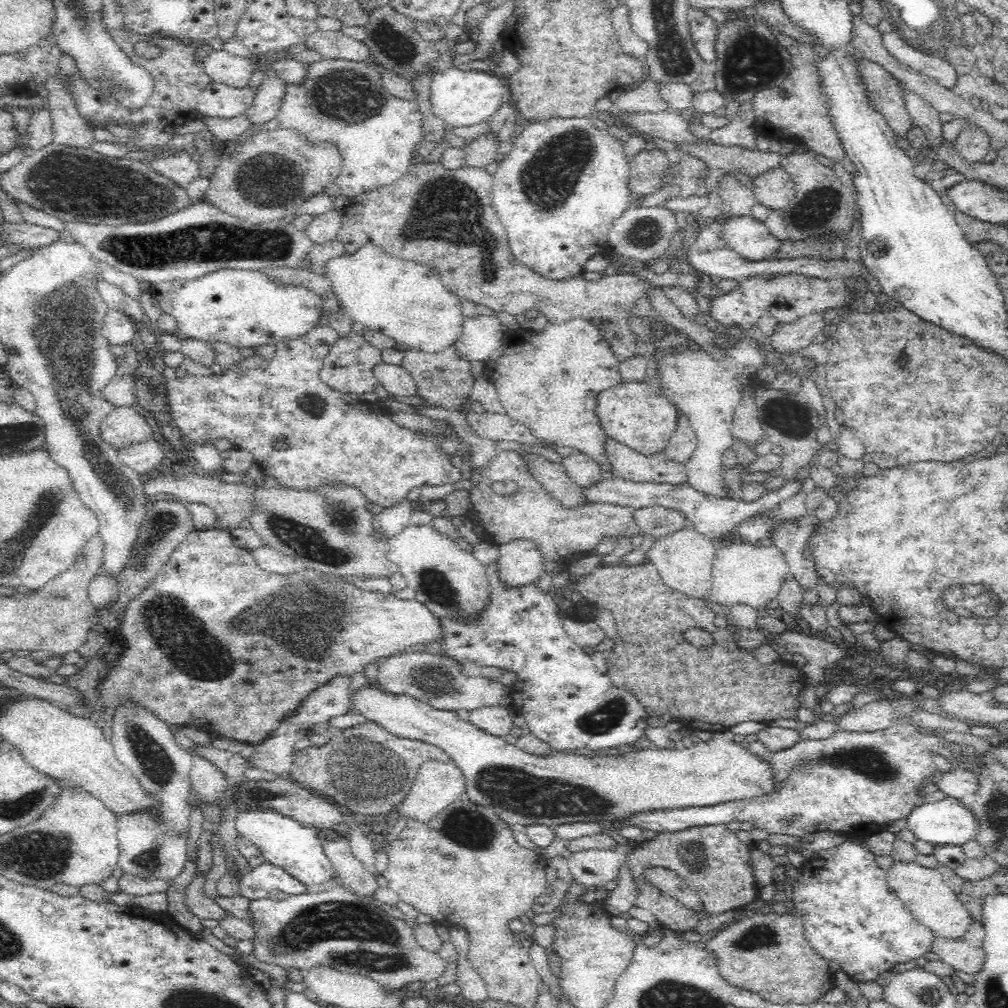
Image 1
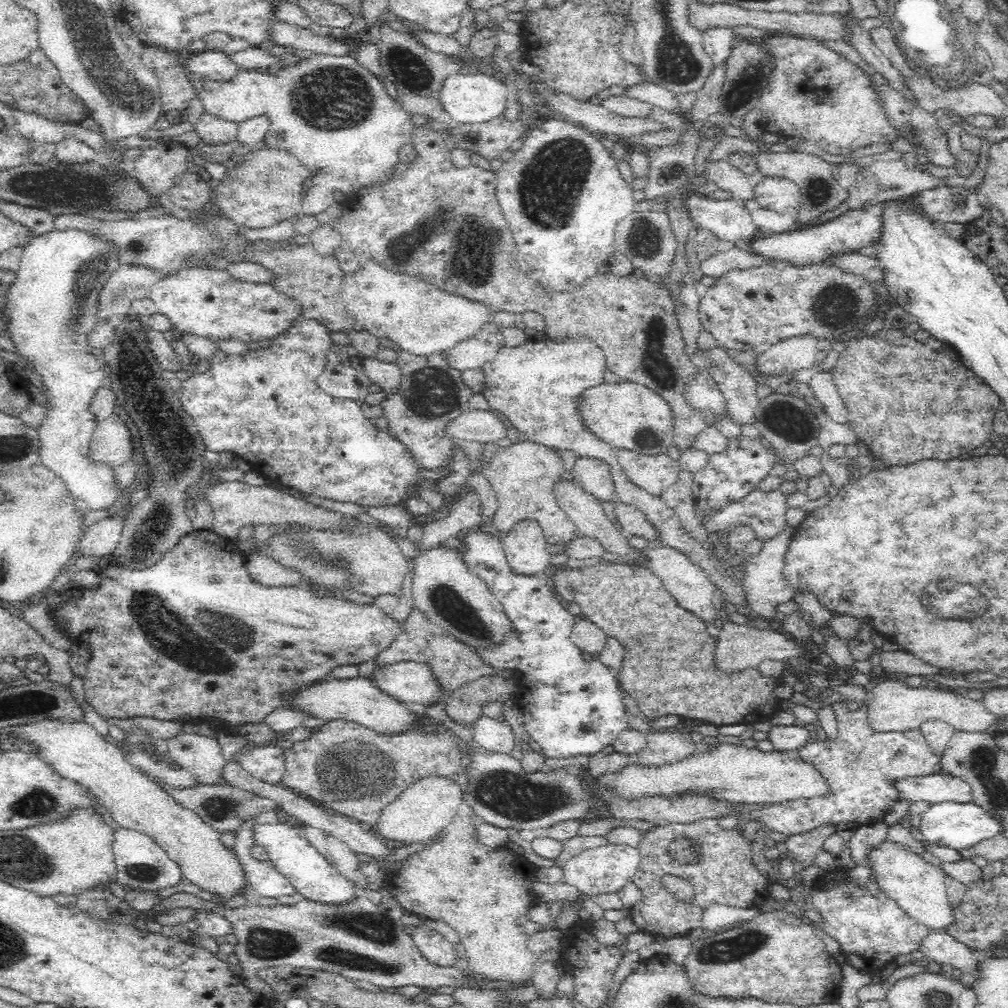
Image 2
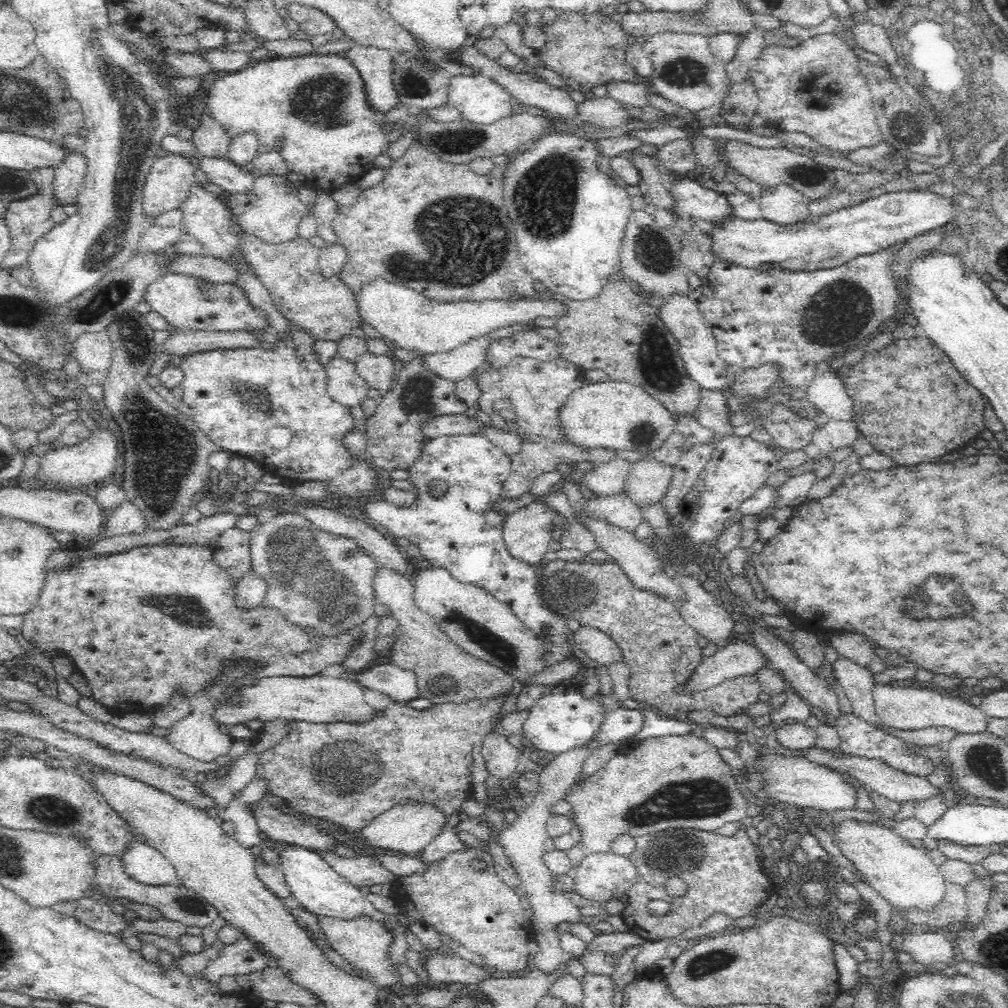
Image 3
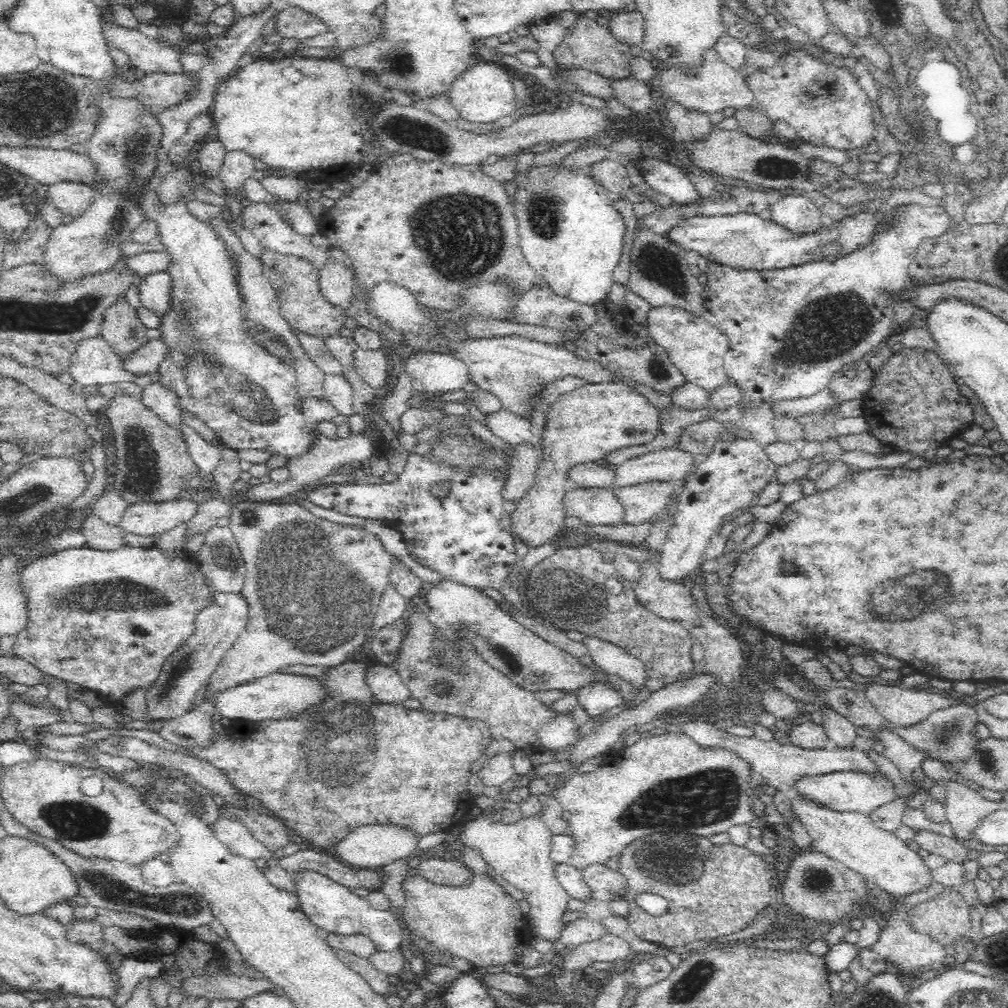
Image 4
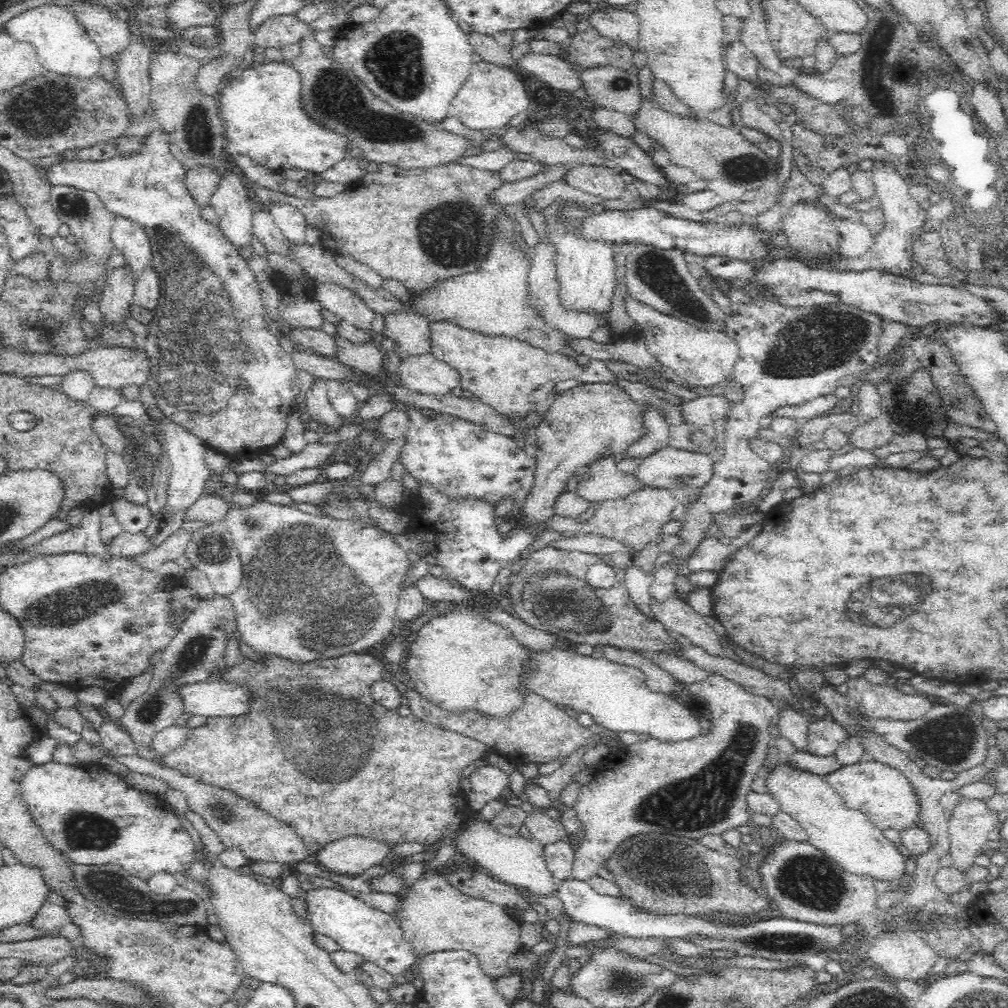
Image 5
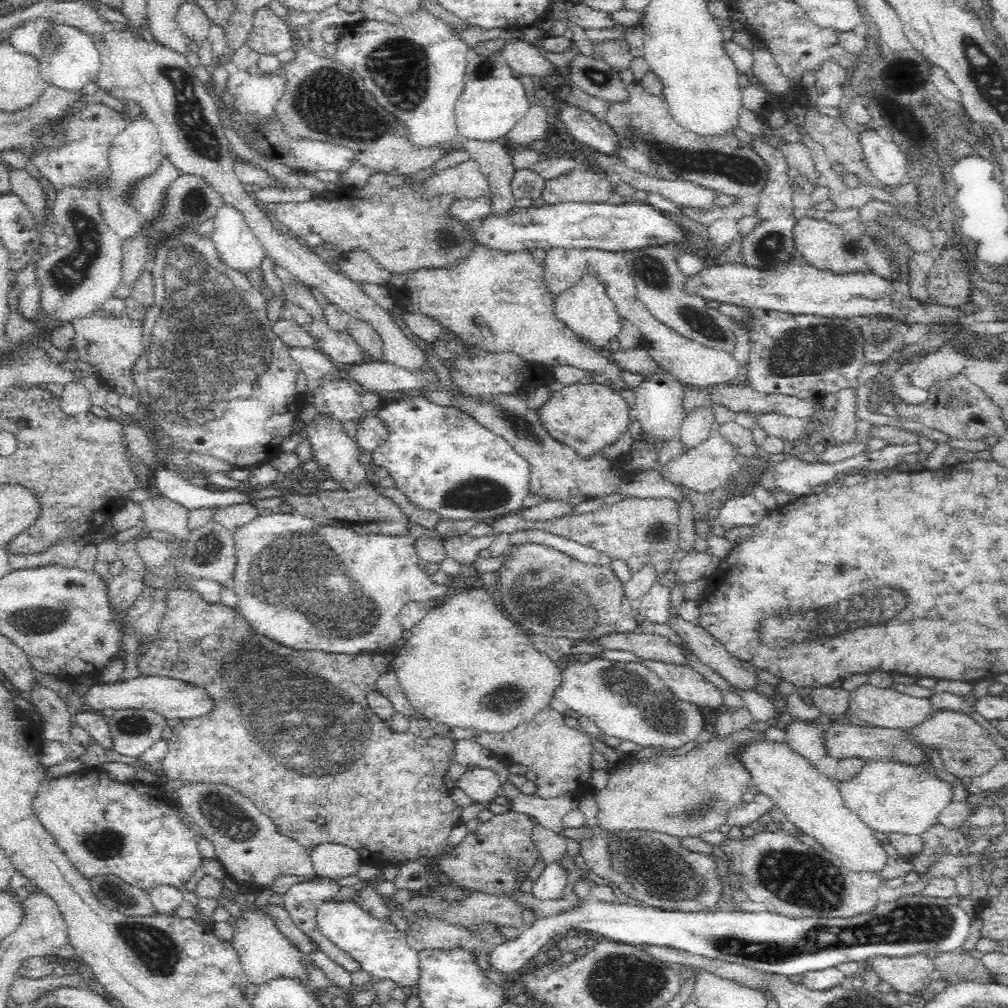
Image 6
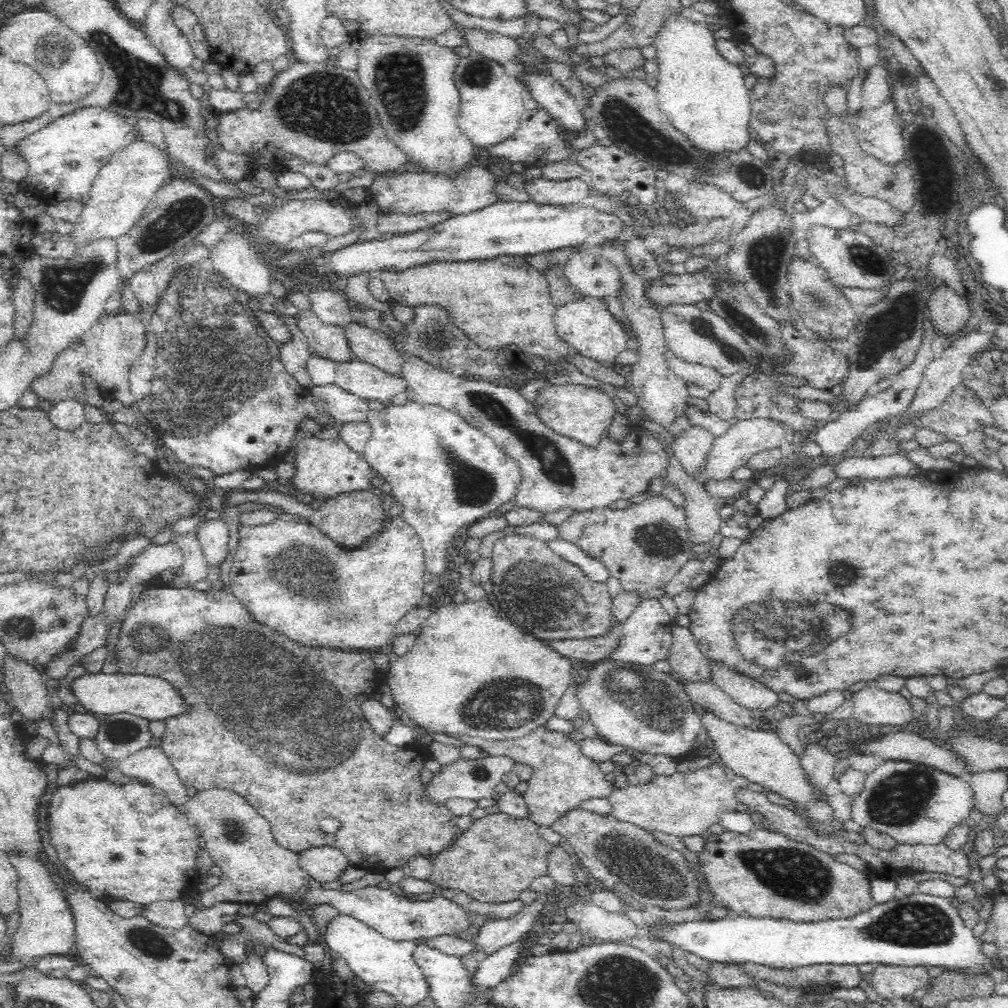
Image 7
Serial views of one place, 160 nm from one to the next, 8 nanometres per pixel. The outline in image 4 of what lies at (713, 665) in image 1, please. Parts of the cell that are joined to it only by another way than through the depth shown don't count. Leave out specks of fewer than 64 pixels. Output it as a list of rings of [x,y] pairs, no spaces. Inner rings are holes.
[[[590,545],[557,547],[554,554],[543,558],[542,562],[532,567],[529,573],[525,574],[524,580],[525,596],[531,610],[535,611],[539,620],[564,632],[578,631],[586,636],[596,636],[622,648],[628,654],[641,660],[641,663],[646,667],[644,689],[648,689],[650,692],[658,691],[676,682],[680,676],[690,674],[694,670],[692,650],[695,641],[689,631],[683,628],[678,620],[661,618],[640,604],[631,582],[626,578],[621,578],[621,574],[618,573],[615,566],[604,561],[601,552],[590,547]],[[611,577],[620,579],[622,582],[623,590],[617,595],[608,592],[604,585],[605,581]]]

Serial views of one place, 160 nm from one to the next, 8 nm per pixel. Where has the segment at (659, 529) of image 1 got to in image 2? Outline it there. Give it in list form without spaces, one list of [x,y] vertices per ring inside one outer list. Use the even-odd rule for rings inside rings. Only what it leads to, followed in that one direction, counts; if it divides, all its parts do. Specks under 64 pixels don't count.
[[[619,500],[616,501],[614,514],[621,530],[627,536],[642,536],[650,544],[658,543],[660,531],[650,523],[650,519],[644,516],[635,506],[626,505]]]

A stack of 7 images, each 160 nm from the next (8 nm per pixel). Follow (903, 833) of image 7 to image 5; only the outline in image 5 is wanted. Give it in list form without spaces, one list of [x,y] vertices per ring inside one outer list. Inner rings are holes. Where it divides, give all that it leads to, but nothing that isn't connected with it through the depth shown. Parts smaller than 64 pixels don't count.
[[[864,759],[857,764],[843,766],[841,770],[825,775],[822,779],[836,791],[846,808],[863,812],[868,820],[882,830],[901,831],[919,825],[916,795],[909,781],[894,768],[872,759]]]

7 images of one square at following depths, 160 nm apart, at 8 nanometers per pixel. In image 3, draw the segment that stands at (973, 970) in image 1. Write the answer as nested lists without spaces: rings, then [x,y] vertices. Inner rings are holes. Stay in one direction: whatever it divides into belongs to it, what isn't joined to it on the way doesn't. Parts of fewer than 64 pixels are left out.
[[[918,930],[904,935],[902,950],[912,956],[912,960],[926,964],[954,960],[954,947],[952,939],[944,931]]]

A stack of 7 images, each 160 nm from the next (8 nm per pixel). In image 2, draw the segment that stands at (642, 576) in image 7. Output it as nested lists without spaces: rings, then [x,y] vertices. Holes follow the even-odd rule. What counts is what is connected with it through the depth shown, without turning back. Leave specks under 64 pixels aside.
[[[625,448],[615,449],[614,451],[628,480],[651,495],[660,496],[663,490],[670,488],[678,480],[679,472],[682,469],[679,466],[679,461],[672,460],[666,453],[645,455]]]

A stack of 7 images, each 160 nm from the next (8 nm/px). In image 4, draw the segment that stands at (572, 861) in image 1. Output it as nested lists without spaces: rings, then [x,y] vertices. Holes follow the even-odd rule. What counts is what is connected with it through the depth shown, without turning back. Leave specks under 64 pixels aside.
[[[594,863],[581,869],[581,875],[593,900],[610,903],[626,898],[628,879],[622,871],[612,870],[605,863]]]

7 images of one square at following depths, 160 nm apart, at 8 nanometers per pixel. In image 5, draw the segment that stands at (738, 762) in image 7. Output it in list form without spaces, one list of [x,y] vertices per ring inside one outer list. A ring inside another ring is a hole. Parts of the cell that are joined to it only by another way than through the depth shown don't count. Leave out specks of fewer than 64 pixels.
[[[783,765],[774,766],[772,771],[764,775],[768,792],[772,793],[776,801],[780,803],[782,811],[800,823],[800,826],[807,832],[810,844],[824,851],[830,858],[836,860],[842,868],[852,874],[866,875],[874,881],[880,882],[903,880],[902,878],[906,876],[906,862],[909,858],[904,856],[898,850],[898,847],[884,835],[884,830],[868,820],[863,812],[846,808],[845,804],[841,802],[841,798],[837,796],[836,791],[828,786],[828,783],[824,782],[822,777],[807,772],[791,772],[789,768],[785,768]]]

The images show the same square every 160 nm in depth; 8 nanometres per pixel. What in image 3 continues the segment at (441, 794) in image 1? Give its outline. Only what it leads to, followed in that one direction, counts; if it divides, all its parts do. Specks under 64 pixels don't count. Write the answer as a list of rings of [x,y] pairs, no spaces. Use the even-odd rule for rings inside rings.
[[[410,799],[392,805],[392,808],[376,816],[368,826],[364,826],[360,830],[360,837],[357,837],[357,842],[374,849],[420,855],[425,846],[442,832],[442,826],[446,822],[444,809],[438,807],[434,801],[414,801],[414,799]]]

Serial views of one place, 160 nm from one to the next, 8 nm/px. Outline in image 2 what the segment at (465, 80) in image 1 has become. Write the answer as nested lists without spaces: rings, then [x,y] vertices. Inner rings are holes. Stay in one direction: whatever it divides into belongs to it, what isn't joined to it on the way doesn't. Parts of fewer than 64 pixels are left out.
[[[478,69],[469,74],[454,73],[444,77],[436,92],[443,112],[453,118],[453,125],[482,124],[503,115],[506,109],[506,87],[498,76],[490,76]]]

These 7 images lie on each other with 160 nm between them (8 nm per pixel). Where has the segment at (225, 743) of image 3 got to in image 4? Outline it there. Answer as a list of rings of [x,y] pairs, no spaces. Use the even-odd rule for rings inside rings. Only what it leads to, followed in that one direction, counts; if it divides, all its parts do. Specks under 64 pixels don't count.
[[[242,502],[234,506],[228,520],[245,564],[245,580],[241,591],[250,604],[249,620],[246,629],[236,638],[232,648],[223,654],[215,672],[206,680],[202,702],[181,717],[156,726],[164,740],[185,749],[208,749],[217,744],[217,733],[212,728],[212,716],[216,714],[216,694],[269,676],[283,667],[299,664],[334,668],[348,662],[350,654],[360,644],[364,644],[382,593],[389,585],[388,573],[393,555],[386,551],[376,536],[362,527],[340,525],[318,518],[295,502],[280,505]]]

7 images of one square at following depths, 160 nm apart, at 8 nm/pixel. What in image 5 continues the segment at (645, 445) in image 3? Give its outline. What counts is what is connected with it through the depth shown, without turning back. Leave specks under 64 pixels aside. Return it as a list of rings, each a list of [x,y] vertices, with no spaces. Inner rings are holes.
[[[600,382],[580,384],[555,394],[548,415],[534,428],[537,446],[534,449],[533,456],[536,461],[536,468],[528,494],[520,502],[522,520],[519,526],[529,527],[533,532],[542,531],[542,524],[548,524],[550,520],[554,519],[556,500],[566,490],[570,476],[582,467],[596,462],[596,460],[608,458],[608,456],[619,457],[634,442],[638,442],[644,436],[643,416],[644,413],[639,409],[639,405],[630,398],[626,389],[622,389],[620,385]]]

